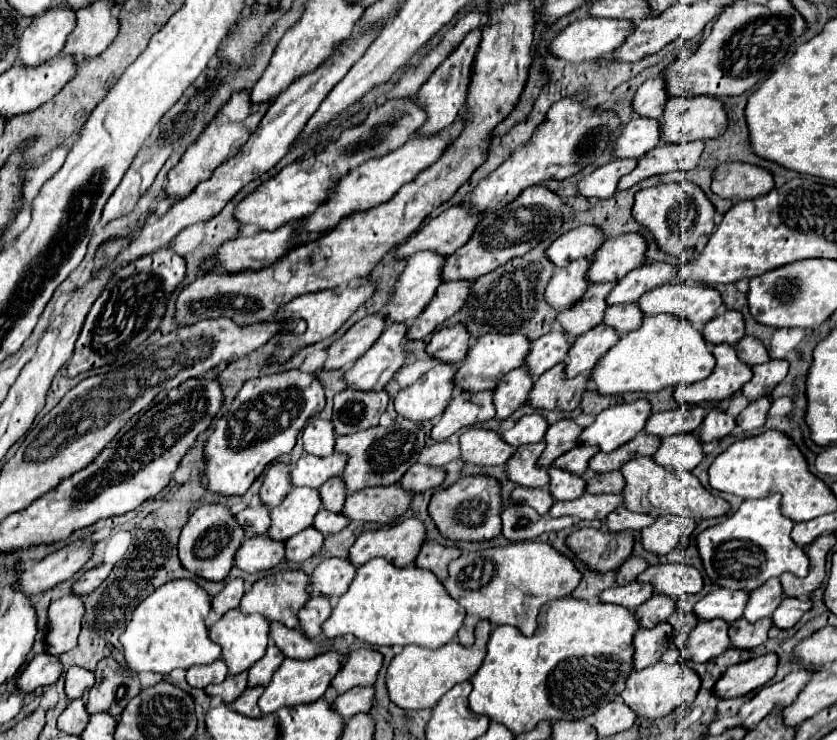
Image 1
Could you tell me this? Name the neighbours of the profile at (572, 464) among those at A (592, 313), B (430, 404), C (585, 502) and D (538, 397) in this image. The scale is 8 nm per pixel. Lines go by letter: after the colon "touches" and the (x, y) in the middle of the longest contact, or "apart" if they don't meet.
A: apart
B: apart
C: apart
D: apart

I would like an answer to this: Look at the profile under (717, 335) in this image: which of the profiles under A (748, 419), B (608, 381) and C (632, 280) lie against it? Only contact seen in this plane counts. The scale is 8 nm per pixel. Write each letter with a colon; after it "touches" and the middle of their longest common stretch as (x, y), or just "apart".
A: apart
B: touches (703, 338)
C: apart

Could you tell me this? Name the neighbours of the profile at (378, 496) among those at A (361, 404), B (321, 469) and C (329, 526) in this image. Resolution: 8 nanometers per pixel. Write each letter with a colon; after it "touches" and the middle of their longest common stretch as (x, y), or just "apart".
A: apart
B: apart
C: touches (344, 516)

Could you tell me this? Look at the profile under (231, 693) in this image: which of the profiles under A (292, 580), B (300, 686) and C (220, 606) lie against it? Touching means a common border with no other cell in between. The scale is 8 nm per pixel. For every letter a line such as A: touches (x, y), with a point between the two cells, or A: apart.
A: apart
B: apart
C: apart

